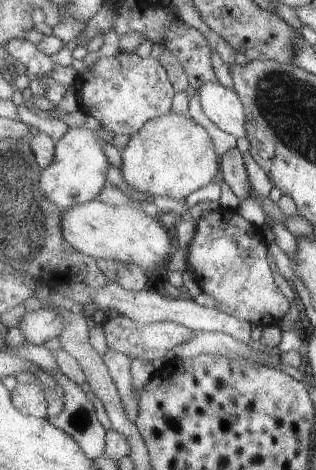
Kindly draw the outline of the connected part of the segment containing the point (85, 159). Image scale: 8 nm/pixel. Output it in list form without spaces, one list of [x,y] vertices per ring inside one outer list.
[[[72,127],[64,138],[57,141],[54,162],[41,172],[41,187],[50,200],[65,211],[98,198],[108,183],[111,162],[105,153],[105,144],[96,132]]]

